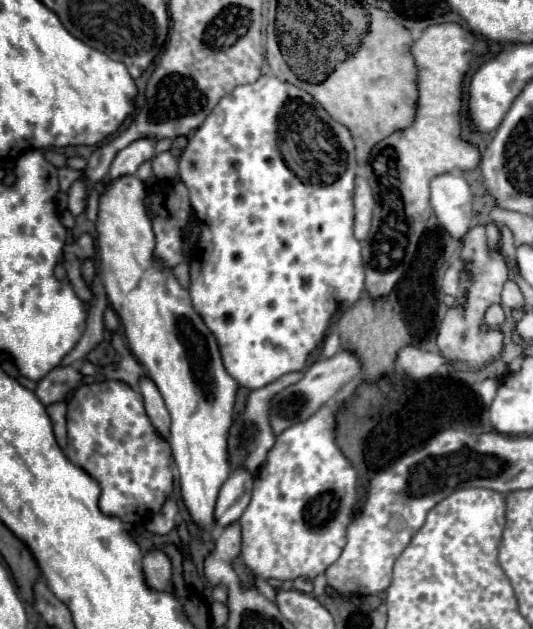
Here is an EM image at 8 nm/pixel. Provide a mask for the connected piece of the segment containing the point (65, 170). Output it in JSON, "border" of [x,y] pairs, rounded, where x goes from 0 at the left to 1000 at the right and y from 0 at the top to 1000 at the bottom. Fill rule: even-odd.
{"border":[[[113,266],[109,269],[109,288],[113,288],[113,300],[116,304],[128,304],[128,297],[143,288],[143,285],[150,285],[154,281],[154,275],[150,272],[139,272],[139,269],[131,269],[131,266]]]}

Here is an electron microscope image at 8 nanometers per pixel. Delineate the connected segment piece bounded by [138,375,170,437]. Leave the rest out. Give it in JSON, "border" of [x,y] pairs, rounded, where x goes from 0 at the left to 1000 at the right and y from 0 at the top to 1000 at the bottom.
{"border":[[[270,596],[263,603],[259,615],[263,615],[263,625],[270,631],[274,657],[285,666],[285,676],[296,682],[296,688],[304,695],[315,695],[315,685],[319,685],[319,657],[315,657],[315,650],[308,644],[308,634],[304,634],[293,609],[278,596]]]}

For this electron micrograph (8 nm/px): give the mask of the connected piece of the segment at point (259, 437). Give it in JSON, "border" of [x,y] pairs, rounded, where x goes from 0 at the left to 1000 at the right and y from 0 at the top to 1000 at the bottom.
{"border":[[[555,590],[555,593],[540,593],[518,606],[510,606],[507,612],[492,615],[492,618],[480,618],[469,625],[469,638],[462,644],[462,650],[439,663],[439,676],[435,676],[435,685],[432,685],[432,698],[428,698],[428,720],[432,720],[432,736],[435,742],[462,742],[469,752],[480,752],[495,733],[499,733],[499,723],[503,717],[510,714],[510,704],[514,704],[514,688],[510,688],[510,679],[507,679],[507,666],[503,666],[503,657],[507,657],[507,647],[503,647],[503,638],[510,634],[510,628],[518,628],[522,622],[529,622],[533,615],[563,606],[570,599],[570,590]]]}

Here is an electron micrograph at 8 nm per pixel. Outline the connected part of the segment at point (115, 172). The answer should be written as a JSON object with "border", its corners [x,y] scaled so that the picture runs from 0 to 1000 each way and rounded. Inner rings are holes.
{"border":[[[255,221],[255,227],[244,227],[229,240],[221,240],[218,253],[206,266],[206,281],[229,281],[229,278],[251,278],[255,269],[274,256],[289,250],[289,221]]]}

